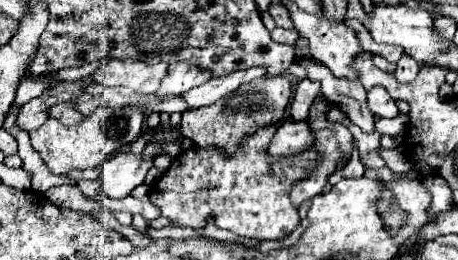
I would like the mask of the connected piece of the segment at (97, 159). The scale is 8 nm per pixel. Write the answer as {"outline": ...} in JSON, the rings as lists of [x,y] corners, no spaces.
{"outline":[[[100,107],[92,111],[82,125],[66,127],[56,119],[48,117],[46,123],[30,131],[30,143],[40,153],[46,167],[56,175],[66,175],[72,169],[92,169],[102,165],[112,153],[134,143],[144,127],[144,113],[140,109],[112,109]]]}

